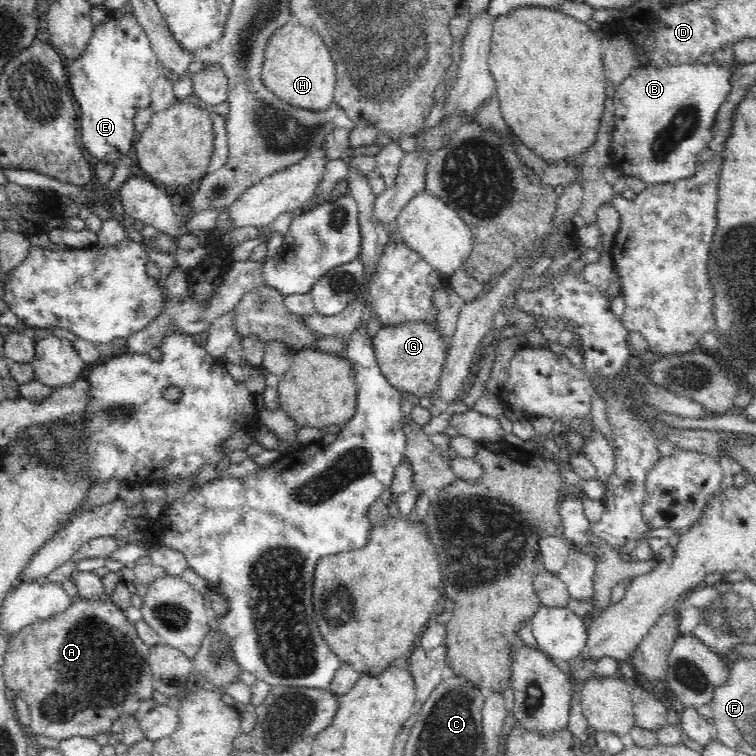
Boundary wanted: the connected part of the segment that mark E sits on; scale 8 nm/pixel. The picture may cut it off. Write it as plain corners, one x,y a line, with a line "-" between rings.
108,10
108,19
103,22
103,24
99,25
93,31
93,36
91,37
90,43
86,48
86,51
78,58
74,58
74,60
67,61
67,72
68,74
68,83
72,90
72,97
76,102
77,109
78,109
78,127
79,127
79,137
81,145
83,146
84,151
89,156
92,162
105,162
106,164
114,164
116,165
116,160
124,157
125,155
132,155
134,150
134,143
138,138
138,133
136,129
134,129
134,118
136,118
136,114
142,108
148,108
151,106
151,92
153,87
155,86
156,80
159,78
161,74
161,66
157,56
152,49
152,44
146,35
146,31
144,28
139,24
135,15
132,13
126,13
124,10

